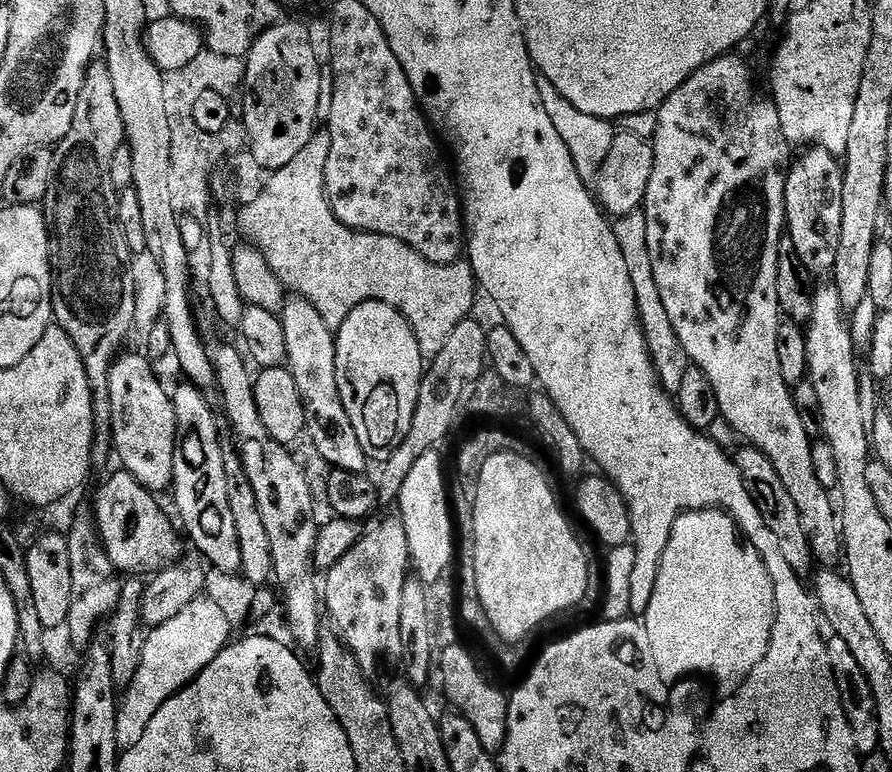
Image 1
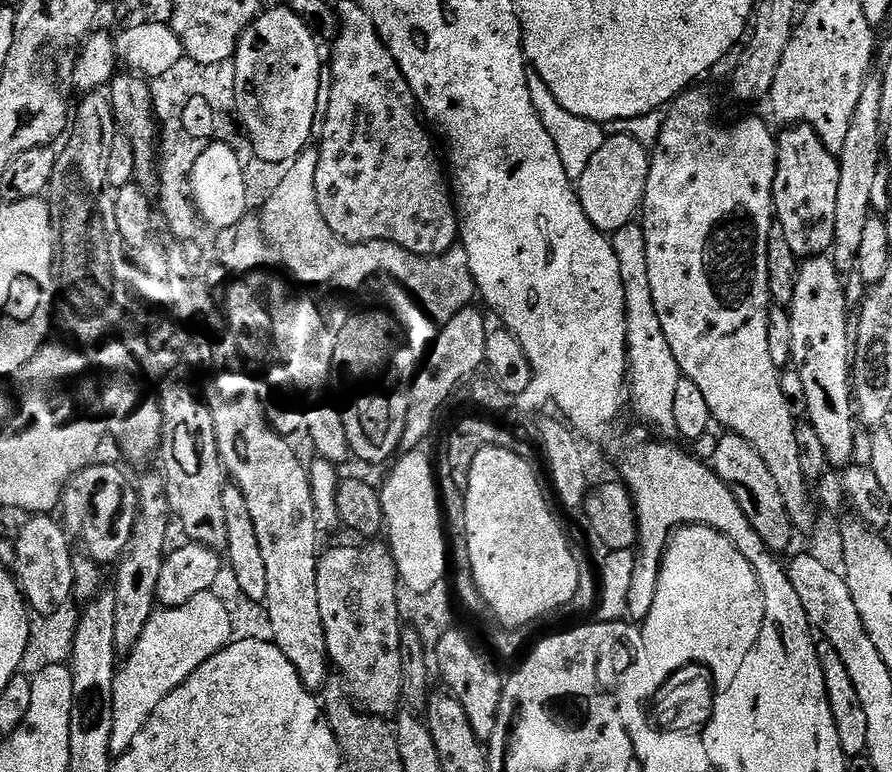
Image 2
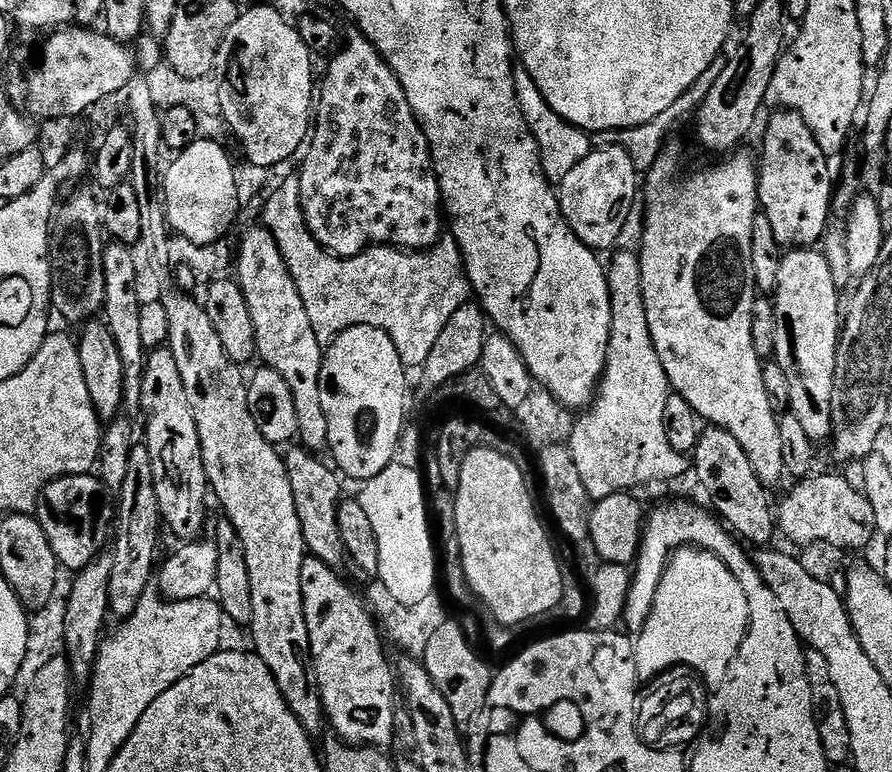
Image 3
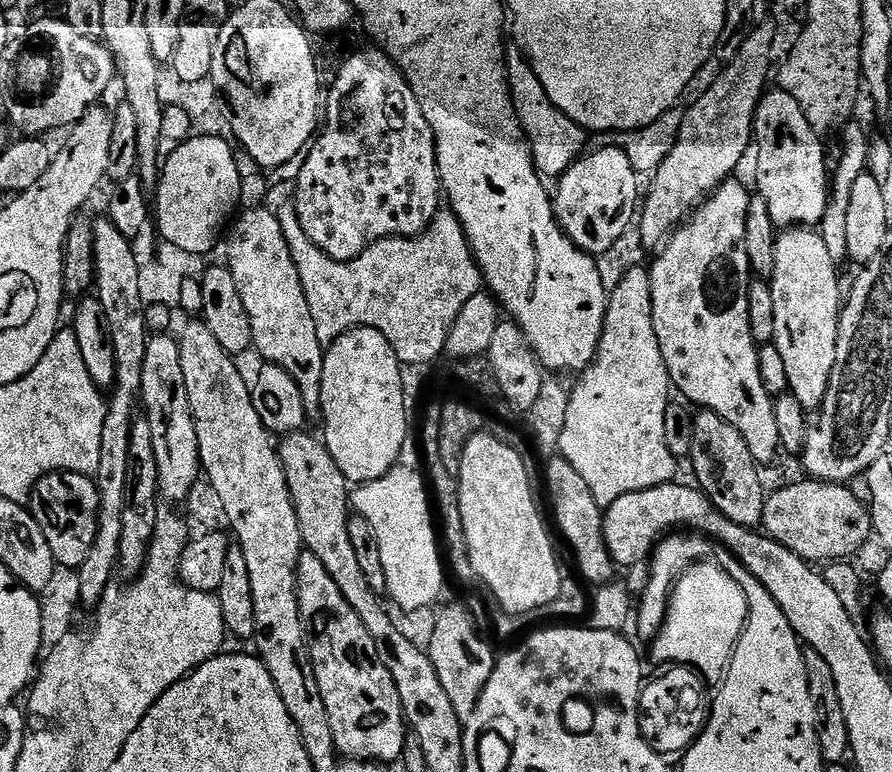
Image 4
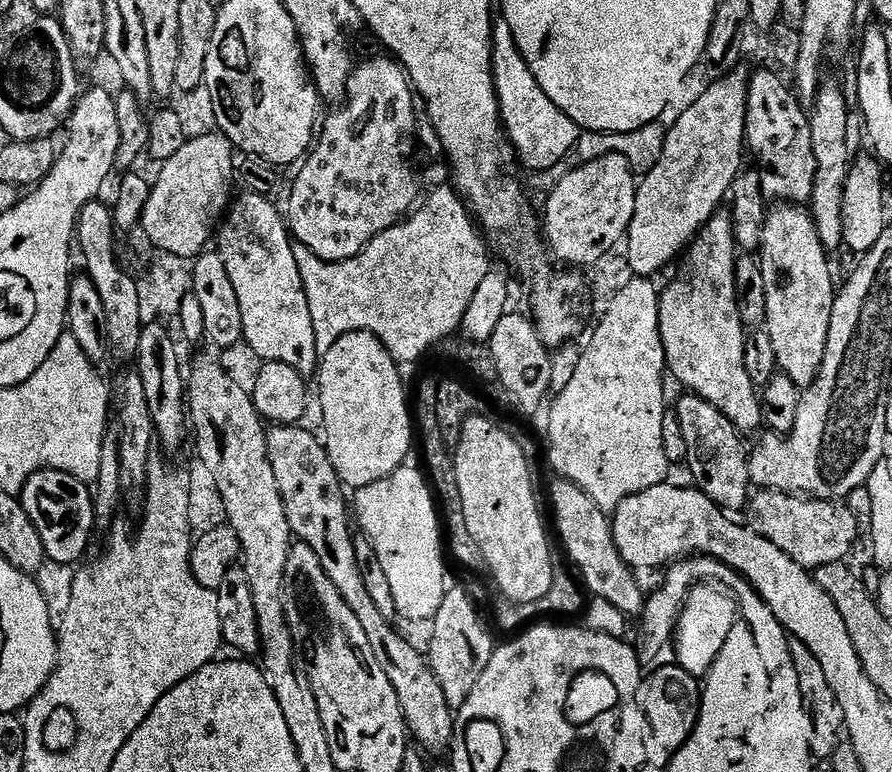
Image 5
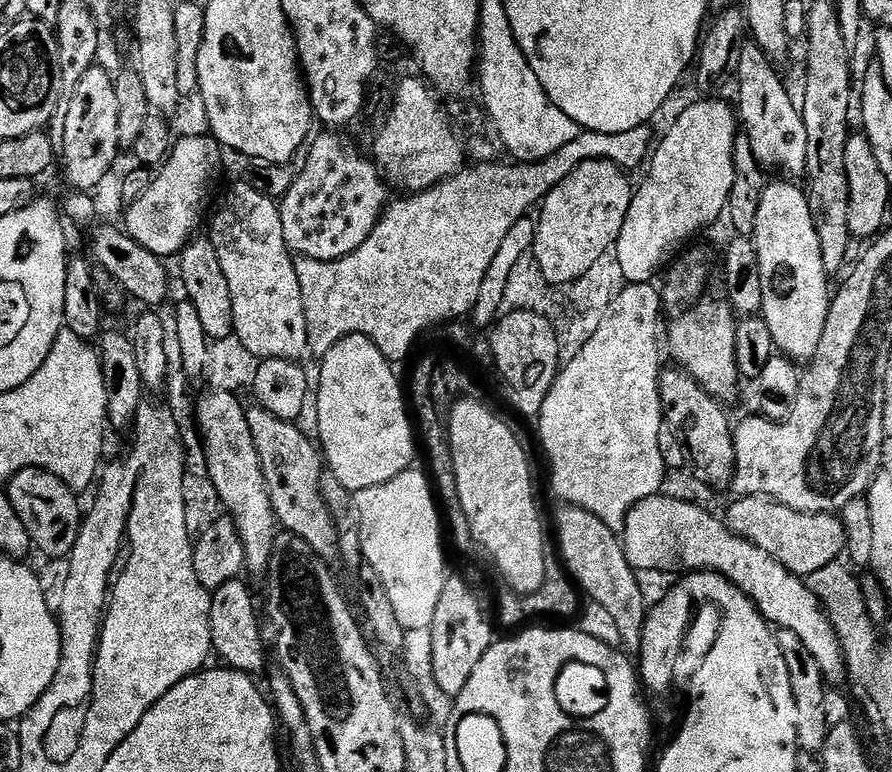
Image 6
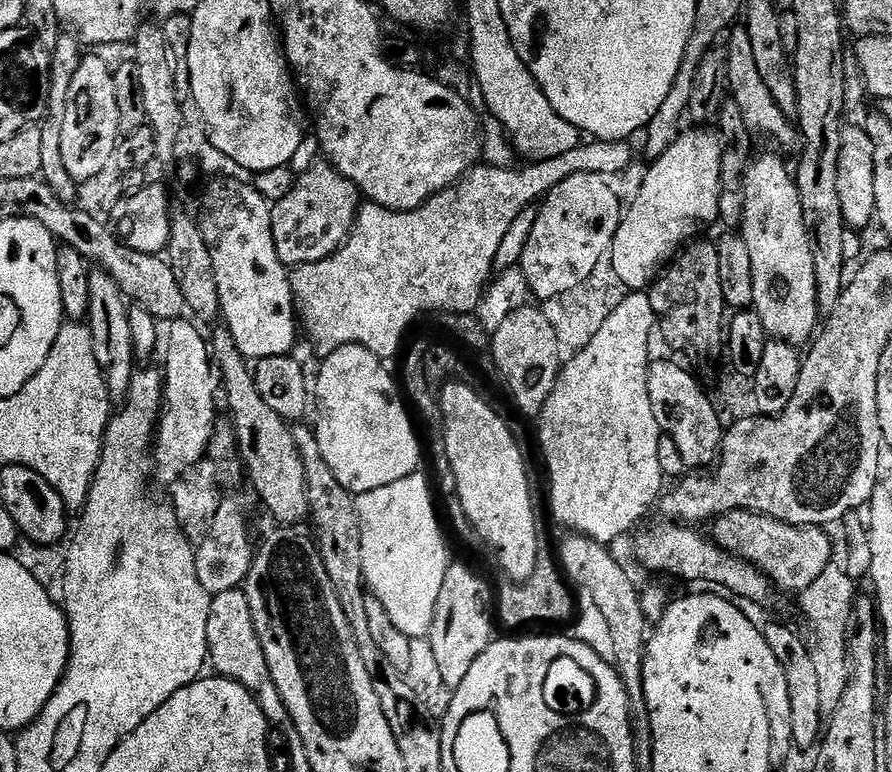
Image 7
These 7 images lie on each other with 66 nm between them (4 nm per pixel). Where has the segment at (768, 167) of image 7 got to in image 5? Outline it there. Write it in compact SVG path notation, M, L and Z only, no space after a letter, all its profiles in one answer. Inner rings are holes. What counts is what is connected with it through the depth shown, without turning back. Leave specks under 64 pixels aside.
M776 206L764 217L764 229L758 249L762 282L766 282L766 335L776 355L777 369L788 376L790 382L801 390L811 387L820 372L826 354L826 338L830 334L830 314L836 301L837 289L832 288L832 268L828 265L829 253L825 252L818 238L816 223L800 206Z

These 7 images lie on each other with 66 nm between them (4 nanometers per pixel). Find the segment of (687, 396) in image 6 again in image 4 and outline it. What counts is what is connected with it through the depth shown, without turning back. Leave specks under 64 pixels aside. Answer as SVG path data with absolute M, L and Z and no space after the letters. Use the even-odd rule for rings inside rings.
M707 410L697 411L692 424L690 462L696 471L695 483L723 516L741 524L743 528L756 528L764 518L766 491L760 485L761 469L750 454L750 446L746 446L746 438L742 438L742 434L738 434L730 422Z

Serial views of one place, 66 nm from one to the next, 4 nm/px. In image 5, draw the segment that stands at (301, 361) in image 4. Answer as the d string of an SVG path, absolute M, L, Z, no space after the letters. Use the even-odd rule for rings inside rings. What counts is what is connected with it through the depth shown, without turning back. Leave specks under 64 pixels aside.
M244 192L231 201L218 228L218 254L230 278L242 316L243 343L265 361L282 362L305 374L315 373L318 353L314 326L298 274L296 248L285 217L267 196Z

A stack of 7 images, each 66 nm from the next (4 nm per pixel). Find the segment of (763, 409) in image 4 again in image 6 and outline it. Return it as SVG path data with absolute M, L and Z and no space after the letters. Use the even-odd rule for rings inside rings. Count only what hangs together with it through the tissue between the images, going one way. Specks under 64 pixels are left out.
M705 299L691 311L677 315L668 328L666 352L676 359L675 367L692 376L713 398L732 396L736 380L741 379L736 365L737 317L723 299Z

